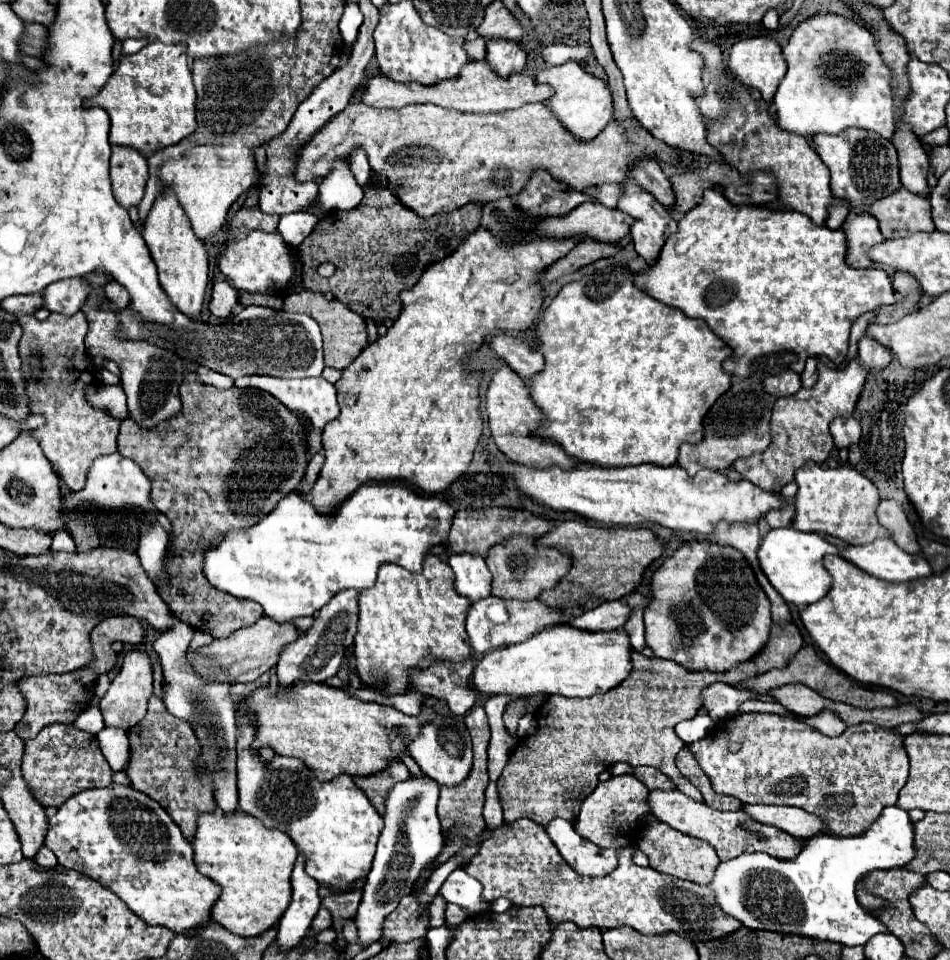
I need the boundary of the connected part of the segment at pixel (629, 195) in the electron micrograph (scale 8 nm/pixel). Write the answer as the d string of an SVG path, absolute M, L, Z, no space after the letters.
M624 182L622 186L624 196L618 202L618 210L630 214L636 220L632 224L636 252L646 260L648 266L652 266L656 264L654 258L658 258L666 238L678 230L678 224L652 194L644 192L632 182Z

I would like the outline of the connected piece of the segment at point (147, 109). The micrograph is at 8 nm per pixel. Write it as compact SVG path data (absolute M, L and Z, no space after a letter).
M148 42L140 52L122 56L104 88L88 100L108 112L112 144L130 146L140 152L156 152L178 144L196 130L196 90L184 50L182 44Z

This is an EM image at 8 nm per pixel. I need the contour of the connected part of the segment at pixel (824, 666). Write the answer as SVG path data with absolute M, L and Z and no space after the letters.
M802 646L800 652L796 652L796 656L784 666L784 668L776 668L776 670L770 670L766 674L760 674L756 678L750 678L750 680L744 680L742 684L738 684L738 688L752 688L754 692L758 694L768 694L770 690L778 688L778 686L784 686L784 684L804 684L808 688L812 688L814 692L818 692L820 696L828 698L828 700L836 700L836 702L844 702L844 704L852 704L854 708L884 708L884 706L896 706L896 698L886 692L886 690L872 690L868 686L862 686L854 680L850 680L846 674L842 674L838 668L834 668L832 664L824 662L814 646Z

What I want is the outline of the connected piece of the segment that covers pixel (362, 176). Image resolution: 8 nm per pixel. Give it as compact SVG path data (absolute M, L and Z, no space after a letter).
M356 148L356 152L350 154L350 170L354 172L360 186L364 186L370 178L370 164L366 158L366 152L362 148Z

